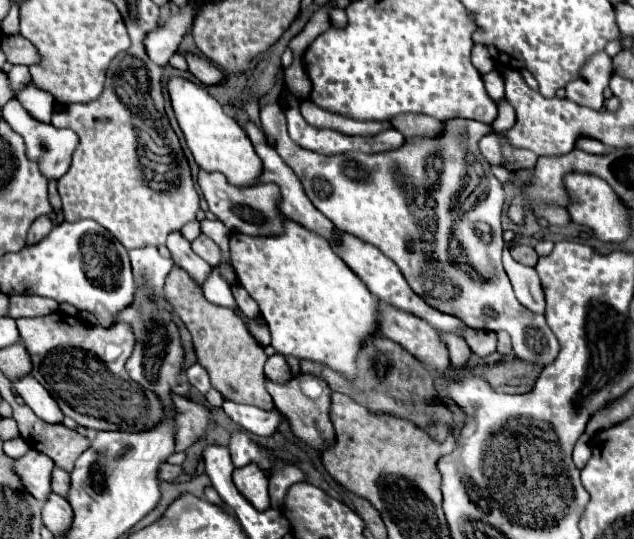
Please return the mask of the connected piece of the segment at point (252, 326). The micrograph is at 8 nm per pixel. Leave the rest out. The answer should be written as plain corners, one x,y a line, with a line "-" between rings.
236,310
236,314
242,318
242,322
246,324
246,328
248,328
248,332
252,334
252,338
260,344
260,346
270,346
270,330
266,328
266,326
260,326
254,318
248,318
248,316
244,316
240,310

